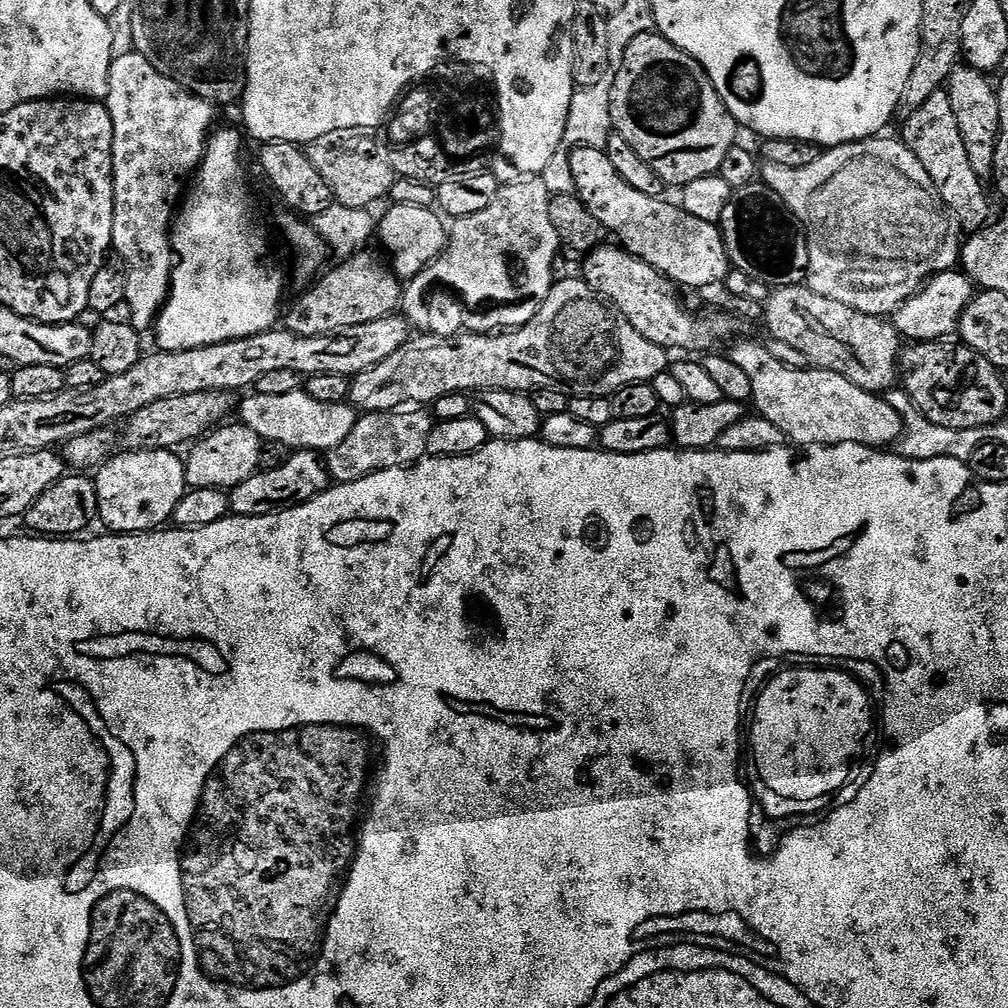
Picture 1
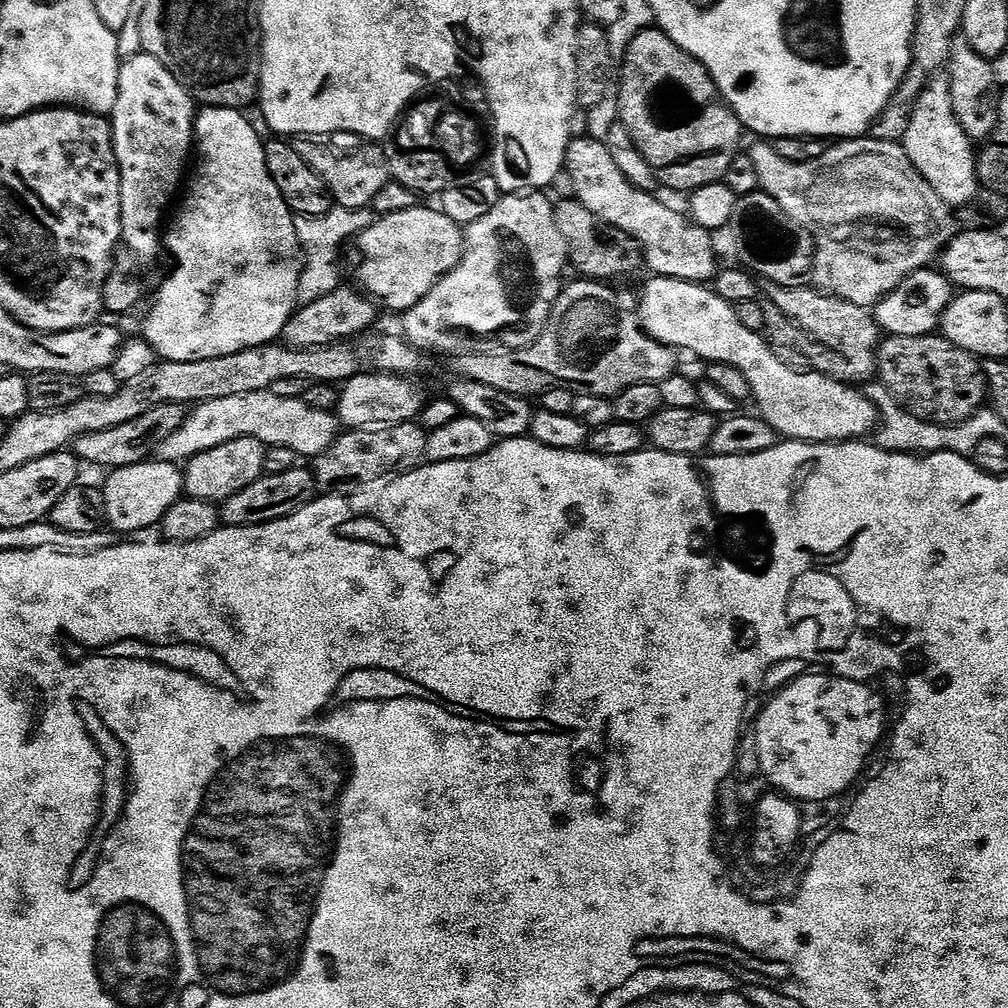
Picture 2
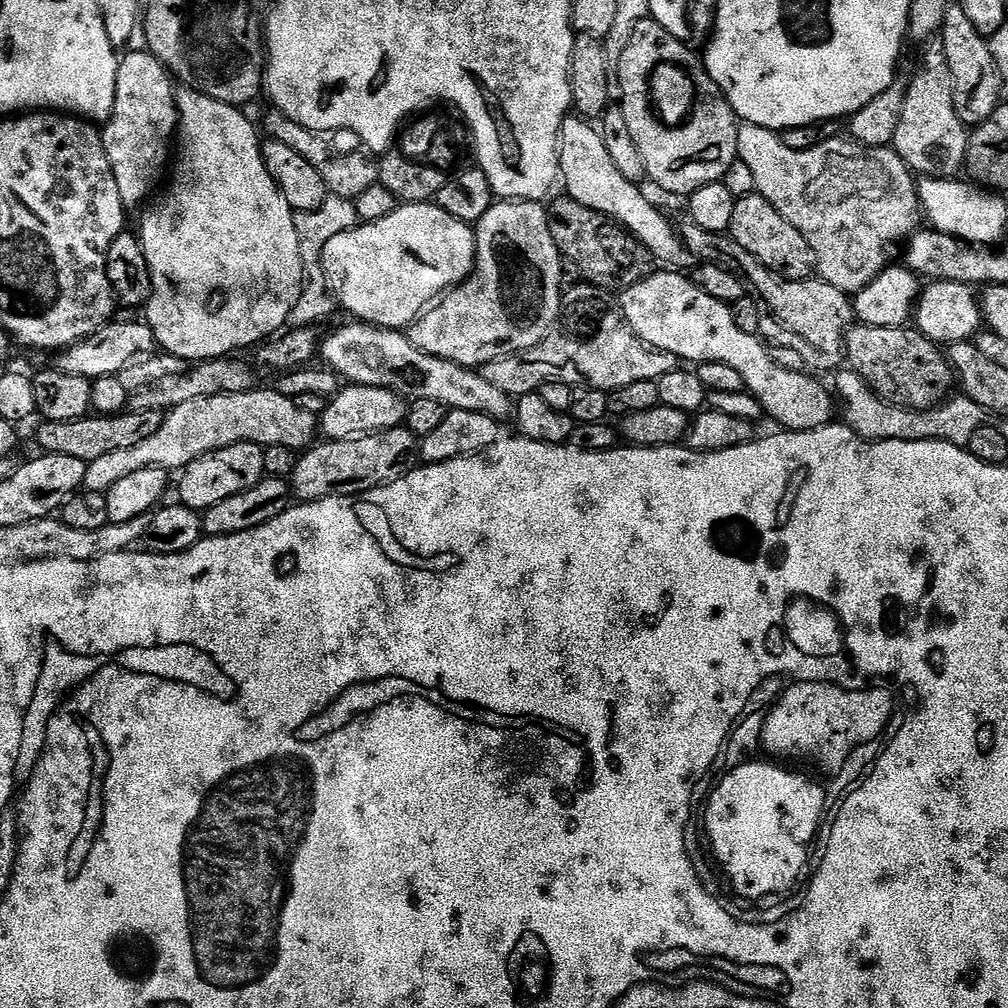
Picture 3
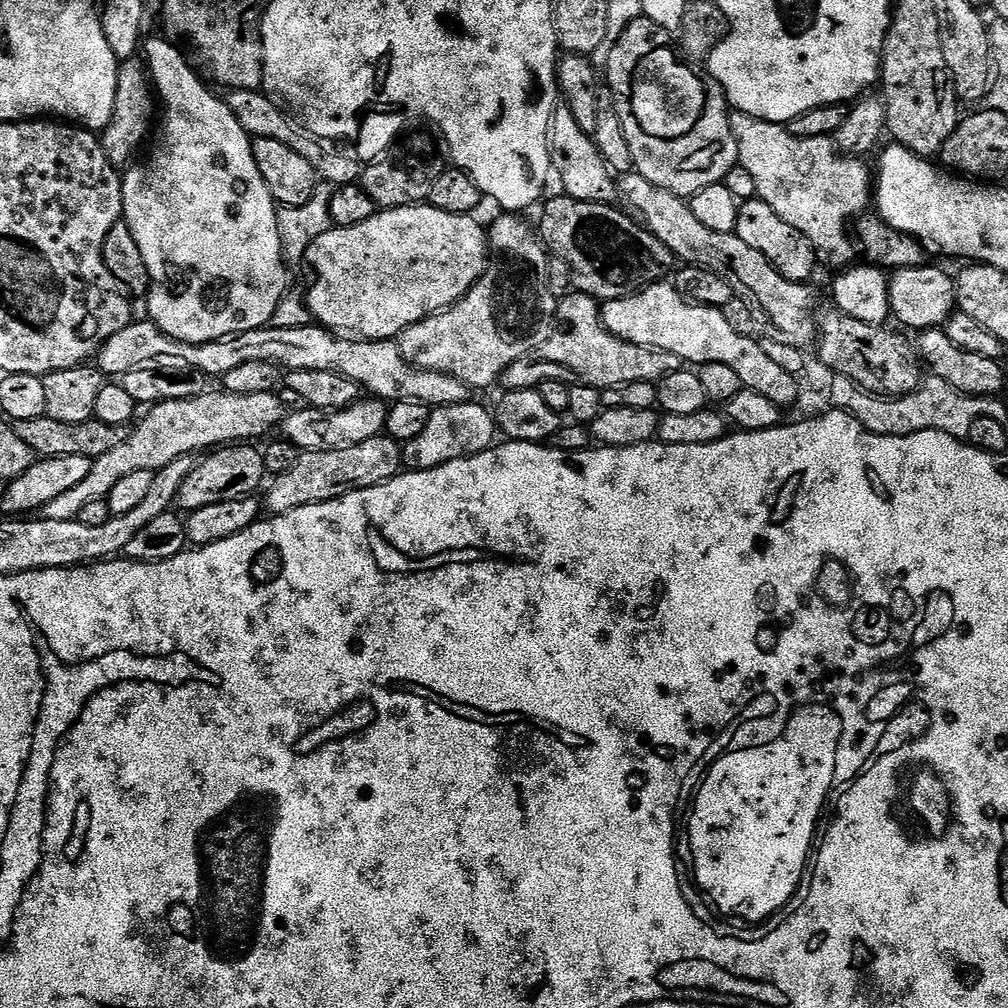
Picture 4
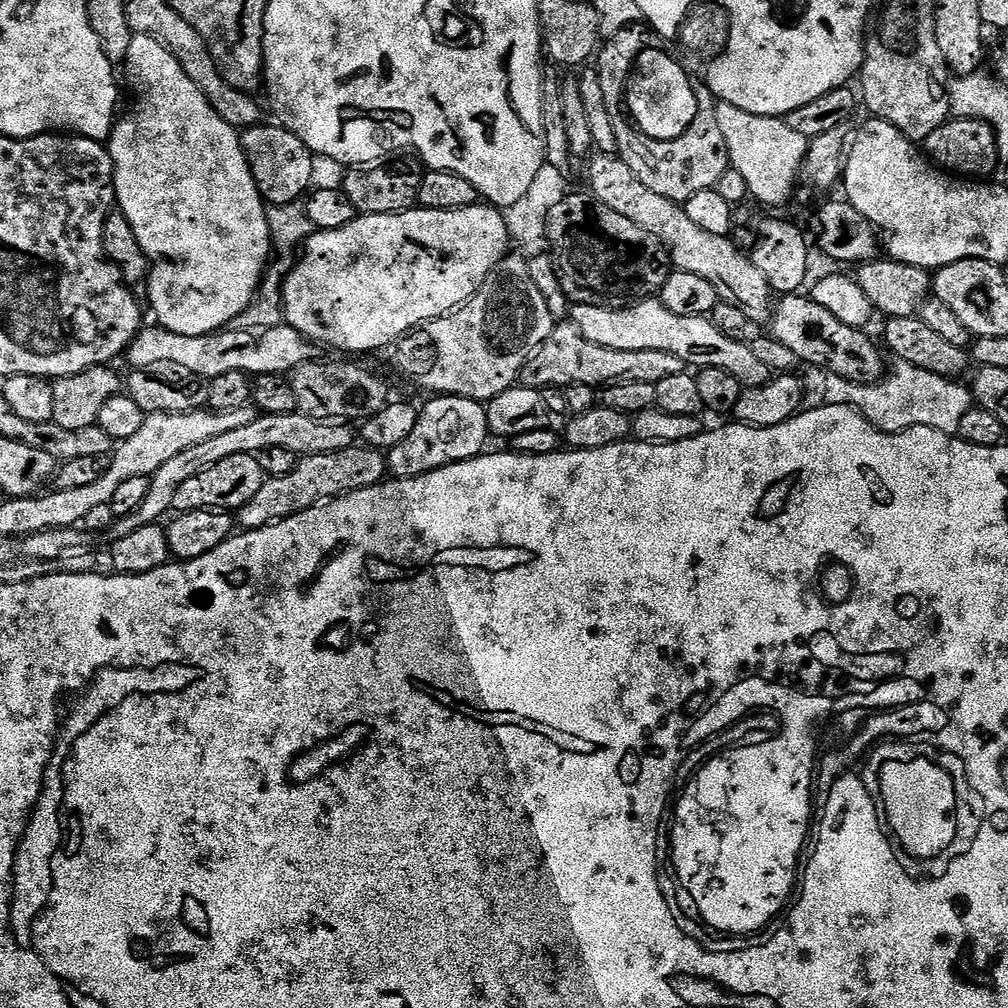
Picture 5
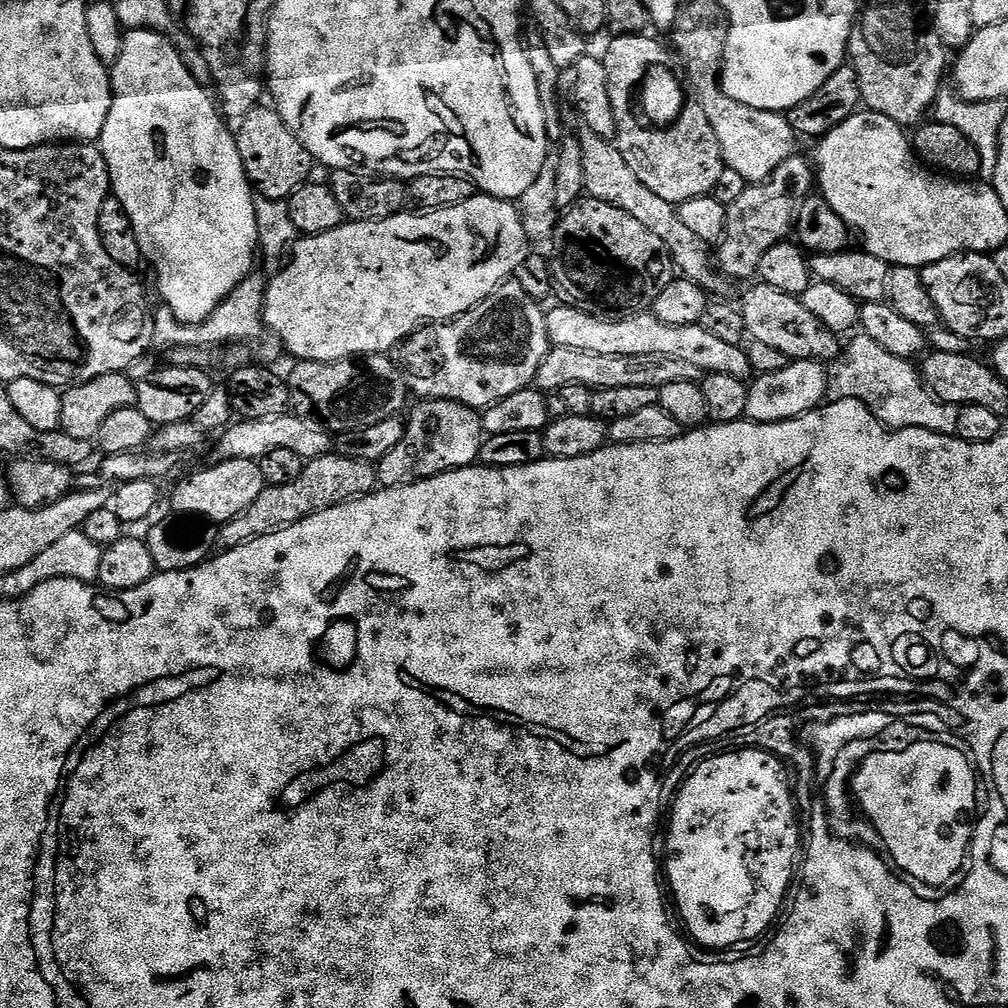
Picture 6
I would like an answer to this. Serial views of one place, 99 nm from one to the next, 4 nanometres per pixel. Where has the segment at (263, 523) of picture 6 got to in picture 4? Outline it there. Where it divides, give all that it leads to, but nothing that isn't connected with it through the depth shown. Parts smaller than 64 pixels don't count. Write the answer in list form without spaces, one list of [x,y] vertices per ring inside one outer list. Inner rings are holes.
[[[387,434],[366,438],[366,442],[358,442],[354,446],[346,446],[345,448],[327,448],[317,452],[301,451],[298,462],[294,462],[294,466],[290,466],[290,470],[286,470],[286,474],[275,477],[271,481],[272,485],[270,485],[271,483],[267,485],[267,488],[269,487],[268,500],[266,496],[267,511],[281,516],[307,504],[321,504],[327,500],[337,500],[339,496],[344,496],[347,492],[356,492],[359,488],[385,484],[388,480],[393,480],[394,477],[400,475],[403,463],[404,454],[401,441],[393,440]]]

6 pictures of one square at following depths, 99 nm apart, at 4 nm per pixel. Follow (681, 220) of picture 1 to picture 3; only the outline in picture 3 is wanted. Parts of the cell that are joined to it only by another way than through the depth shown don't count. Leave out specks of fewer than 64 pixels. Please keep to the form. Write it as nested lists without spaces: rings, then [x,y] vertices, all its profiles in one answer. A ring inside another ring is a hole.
[[[584,118],[565,119],[560,127],[558,147],[560,149],[559,179],[564,180],[563,191],[574,202],[582,202],[582,206],[590,206],[590,210],[598,210],[604,216],[622,225],[627,232],[646,250],[650,250],[653,261],[657,265],[667,266],[672,270],[684,270],[689,267],[690,257],[688,248],[684,245],[681,233],[674,232],[667,218],[643,196],[641,185],[631,184],[610,159],[606,146],[602,142],[599,131],[592,128]]]

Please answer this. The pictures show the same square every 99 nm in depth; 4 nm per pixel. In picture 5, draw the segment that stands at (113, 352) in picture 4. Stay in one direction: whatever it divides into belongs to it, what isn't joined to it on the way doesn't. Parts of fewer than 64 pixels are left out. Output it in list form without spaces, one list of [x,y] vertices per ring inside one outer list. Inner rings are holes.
[[[286,322],[276,328],[263,329],[259,334],[252,330],[232,331],[221,330],[201,336],[187,336],[168,332],[159,326],[141,327],[140,333],[133,338],[132,345],[127,350],[127,367],[133,369],[158,362],[176,362],[178,366],[186,366],[186,370],[194,370],[194,374],[202,374],[202,378],[210,381],[218,378],[218,374],[230,374],[230,370],[246,372],[252,378],[264,375],[284,376],[318,356],[317,345]]]

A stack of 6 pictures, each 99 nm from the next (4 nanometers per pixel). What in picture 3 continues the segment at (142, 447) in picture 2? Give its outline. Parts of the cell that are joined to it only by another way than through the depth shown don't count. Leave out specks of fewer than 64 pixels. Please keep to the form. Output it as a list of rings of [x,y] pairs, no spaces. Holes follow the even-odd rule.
[[[125,410],[118,416],[89,414],[80,420],[70,422],[44,422],[36,432],[36,444],[41,453],[50,456],[78,458],[83,464],[102,458],[102,454],[111,454],[113,450],[126,450],[129,446],[138,446],[145,438],[150,438],[162,424],[165,413],[154,410]]]

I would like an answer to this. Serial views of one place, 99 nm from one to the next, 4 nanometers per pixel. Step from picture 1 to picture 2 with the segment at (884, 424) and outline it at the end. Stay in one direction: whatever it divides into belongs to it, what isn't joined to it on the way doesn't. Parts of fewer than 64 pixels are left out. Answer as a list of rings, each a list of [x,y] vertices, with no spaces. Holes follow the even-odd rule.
[[[653,275],[648,279],[652,280],[645,282],[638,307],[644,333],[667,348],[685,348],[701,356],[704,362],[742,370],[746,382],[750,382],[752,400],[760,407],[757,408],[759,415],[781,437],[811,440],[813,444],[856,442],[875,429],[876,408],[859,387],[815,370],[790,370],[790,366],[779,360],[773,345],[759,331],[747,329],[737,318],[733,305],[727,304],[711,287],[669,276]]]

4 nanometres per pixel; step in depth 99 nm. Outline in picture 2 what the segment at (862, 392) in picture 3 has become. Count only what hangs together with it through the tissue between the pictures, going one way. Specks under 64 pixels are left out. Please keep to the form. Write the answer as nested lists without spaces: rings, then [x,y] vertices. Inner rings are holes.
[[[879,382],[869,383],[863,389],[863,393],[865,398],[875,406],[878,417],[878,423],[874,429],[874,443],[877,448],[887,452],[911,452],[913,454],[953,452],[959,456],[971,457],[974,446],[978,446],[978,442],[982,442],[982,438],[990,434],[987,411],[984,410],[975,412],[968,420],[960,424],[934,424],[908,411]]]

